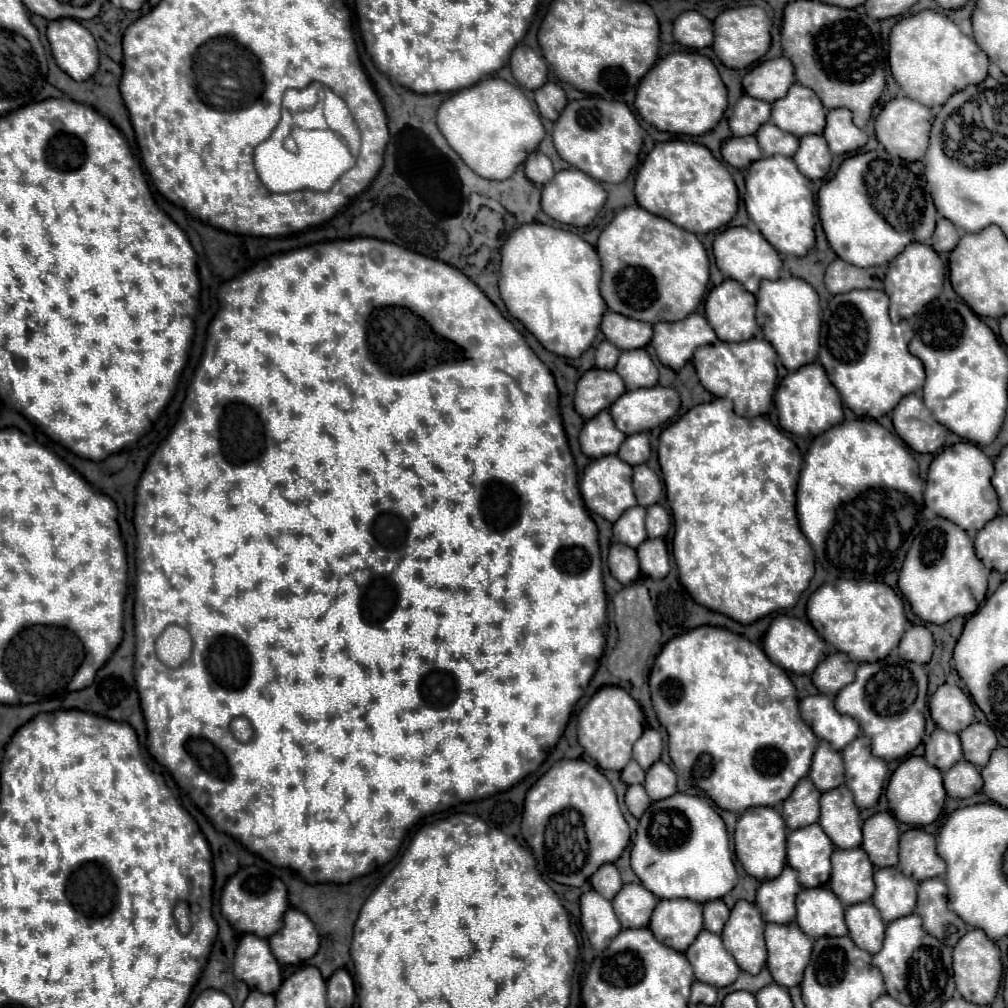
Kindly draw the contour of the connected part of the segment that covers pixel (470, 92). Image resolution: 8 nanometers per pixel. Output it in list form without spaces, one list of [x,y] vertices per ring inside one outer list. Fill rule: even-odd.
[[[486,78],[452,94],[440,104],[436,122],[446,142],[460,154],[460,158],[478,176],[488,180],[508,178],[526,156],[538,148],[546,134],[540,114],[532,108],[524,92],[502,78]]]

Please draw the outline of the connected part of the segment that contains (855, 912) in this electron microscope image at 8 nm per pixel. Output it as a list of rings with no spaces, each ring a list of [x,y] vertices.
[[[870,900],[852,904],[846,910],[846,926],[850,930],[850,938],[860,948],[866,948],[866,952],[876,954],[882,948],[886,926],[882,924],[882,918],[878,916],[878,910],[874,908],[874,904],[870,904]]]

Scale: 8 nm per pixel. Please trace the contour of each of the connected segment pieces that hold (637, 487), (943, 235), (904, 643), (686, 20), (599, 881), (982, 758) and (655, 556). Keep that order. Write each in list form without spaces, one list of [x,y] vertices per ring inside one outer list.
[[[640,464],[640,466],[634,466],[634,478],[632,478],[632,484],[634,484],[634,494],[638,498],[638,504],[640,506],[652,506],[660,500],[662,496],[662,484],[660,484],[660,478],[656,476],[656,472],[652,468],[648,468],[646,464]]]
[[[940,218],[936,224],[936,232],[932,236],[932,242],[930,242],[932,248],[940,254],[948,254],[958,246],[958,240],[960,240],[960,234],[958,234],[956,226],[950,224],[950,220]]]
[[[910,626],[898,646],[898,654],[904,660],[912,660],[916,664],[930,662],[932,650],[934,650],[934,638],[926,626]]]
[[[694,10],[682,12],[674,20],[674,38],[686,48],[706,48],[712,44],[712,22]]]
[[[604,864],[602,868],[598,868],[598,872],[590,878],[590,884],[606,900],[612,900],[622,888],[622,880],[620,880],[620,874],[614,864]]]
[[[974,722],[970,724],[970,728],[962,730],[960,740],[964,748],[964,758],[976,766],[986,766],[992,750],[998,746],[992,726],[980,722]]]
[[[662,538],[656,540],[646,540],[638,546],[638,558],[640,558],[640,568],[642,574],[654,580],[662,580],[670,572],[668,564],[668,550]]]

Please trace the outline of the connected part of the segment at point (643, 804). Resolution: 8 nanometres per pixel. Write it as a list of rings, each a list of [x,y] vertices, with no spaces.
[[[634,784],[634,786],[628,788],[628,792],[626,792],[626,806],[628,806],[628,810],[632,812],[634,818],[640,818],[650,804],[652,804],[652,800],[650,800],[650,796],[646,794],[644,786]]]

